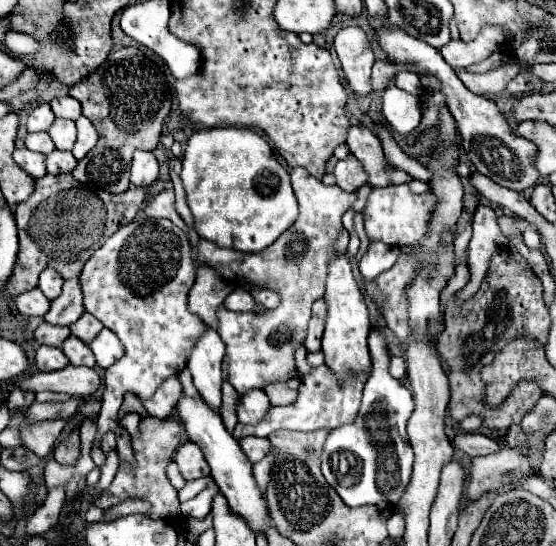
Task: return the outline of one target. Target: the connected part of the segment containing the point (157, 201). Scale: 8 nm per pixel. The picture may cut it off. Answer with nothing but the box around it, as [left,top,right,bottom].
[145,189,189,233]

